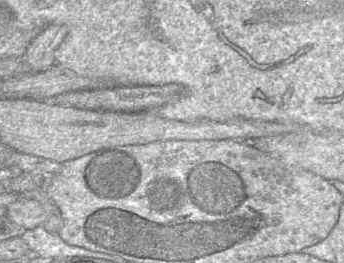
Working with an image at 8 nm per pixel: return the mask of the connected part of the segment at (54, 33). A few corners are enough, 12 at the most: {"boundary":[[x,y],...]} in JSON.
{"boundary":[[51,24],[22,57],[28,73],[47,71],[66,27]]}

